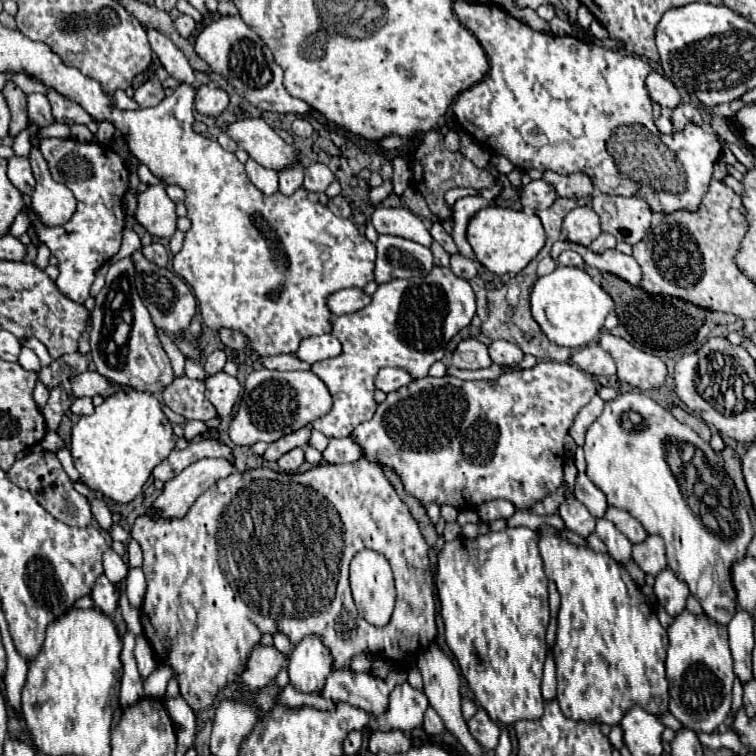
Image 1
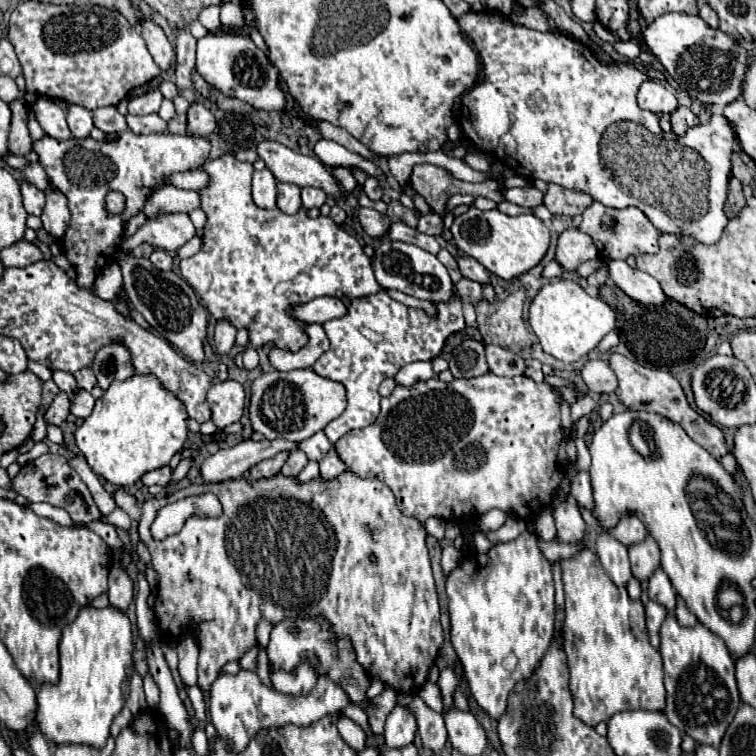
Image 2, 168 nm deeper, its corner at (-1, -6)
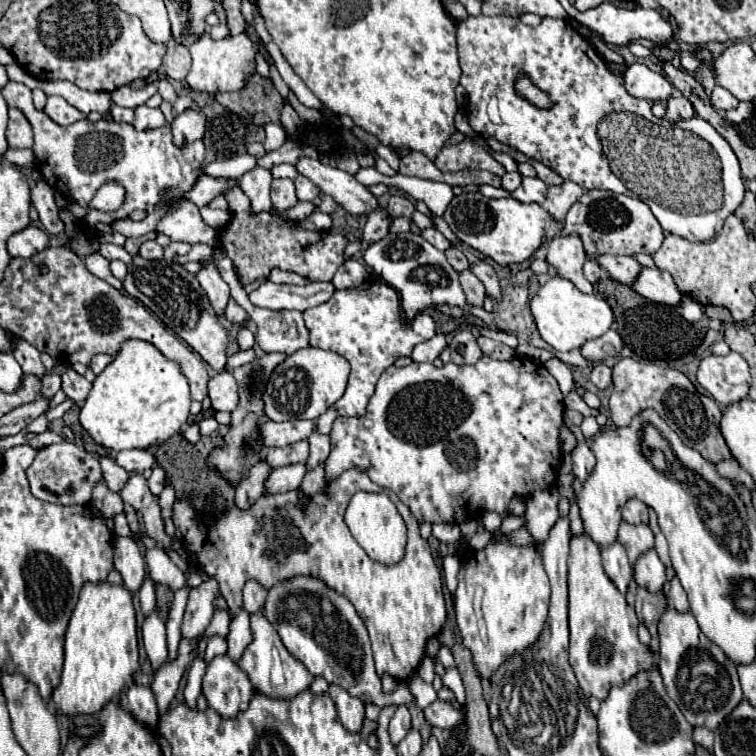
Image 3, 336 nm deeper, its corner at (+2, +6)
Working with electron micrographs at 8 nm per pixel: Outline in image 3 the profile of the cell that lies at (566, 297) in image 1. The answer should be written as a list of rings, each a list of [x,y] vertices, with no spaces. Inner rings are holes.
[[[560,276],[550,278],[540,292],[530,302],[536,326],[540,336],[560,352],[568,352],[574,348],[580,348],[584,342],[594,340],[602,336],[606,330],[610,330],[614,316],[608,302],[594,294],[582,294],[570,280],[564,280]]]

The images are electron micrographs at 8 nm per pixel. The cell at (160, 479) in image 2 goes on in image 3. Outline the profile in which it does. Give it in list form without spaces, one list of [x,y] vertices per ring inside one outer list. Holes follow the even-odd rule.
[[[124,450],[114,456],[114,462],[122,466],[128,474],[142,474],[144,470],[150,470],[154,466],[154,450]]]

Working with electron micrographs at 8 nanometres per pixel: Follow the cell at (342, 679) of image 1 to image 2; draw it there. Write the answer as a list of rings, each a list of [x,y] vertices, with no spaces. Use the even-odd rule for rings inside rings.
[[[241,670],[237,676],[223,674],[219,680],[209,690],[209,718],[211,724],[217,728],[219,738],[227,744],[227,748],[235,754],[243,752],[249,740],[261,732],[263,728],[279,728],[285,724],[297,724],[297,726],[307,726],[327,714],[337,714],[345,706],[349,706],[351,700],[343,686],[339,682],[333,682],[327,676],[319,676],[317,686],[303,696],[289,696],[281,694],[277,690],[267,688],[255,672]]]

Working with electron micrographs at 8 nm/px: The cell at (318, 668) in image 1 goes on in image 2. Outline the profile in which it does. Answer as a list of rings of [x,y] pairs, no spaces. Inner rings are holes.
[[[303,660],[293,672],[275,672],[271,674],[273,686],[275,690],[283,692],[283,694],[293,694],[293,696],[301,696],[313,690],[313,686],[317,684],[317,674],[315,668],[311,666],[311,662]]]

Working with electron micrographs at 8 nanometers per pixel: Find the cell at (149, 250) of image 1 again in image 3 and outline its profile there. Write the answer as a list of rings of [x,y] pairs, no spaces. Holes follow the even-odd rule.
[[[150,240],[150,242],[144,242],[138,250],[138,254],[146,260],[160,260],[162,258],[162,246],[156,242],[156,240]]]

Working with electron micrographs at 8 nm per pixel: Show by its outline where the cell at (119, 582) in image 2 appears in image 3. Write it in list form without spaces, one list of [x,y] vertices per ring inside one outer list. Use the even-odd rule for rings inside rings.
[[[128,536],[116,538],[114,566],[122,574],[124,586],[130,592],[134,592],[142,586],[142,582],[146,578],[146,562],[144,562],[144,556],[142,556],[138,544],[132,538],[128,538]]]

